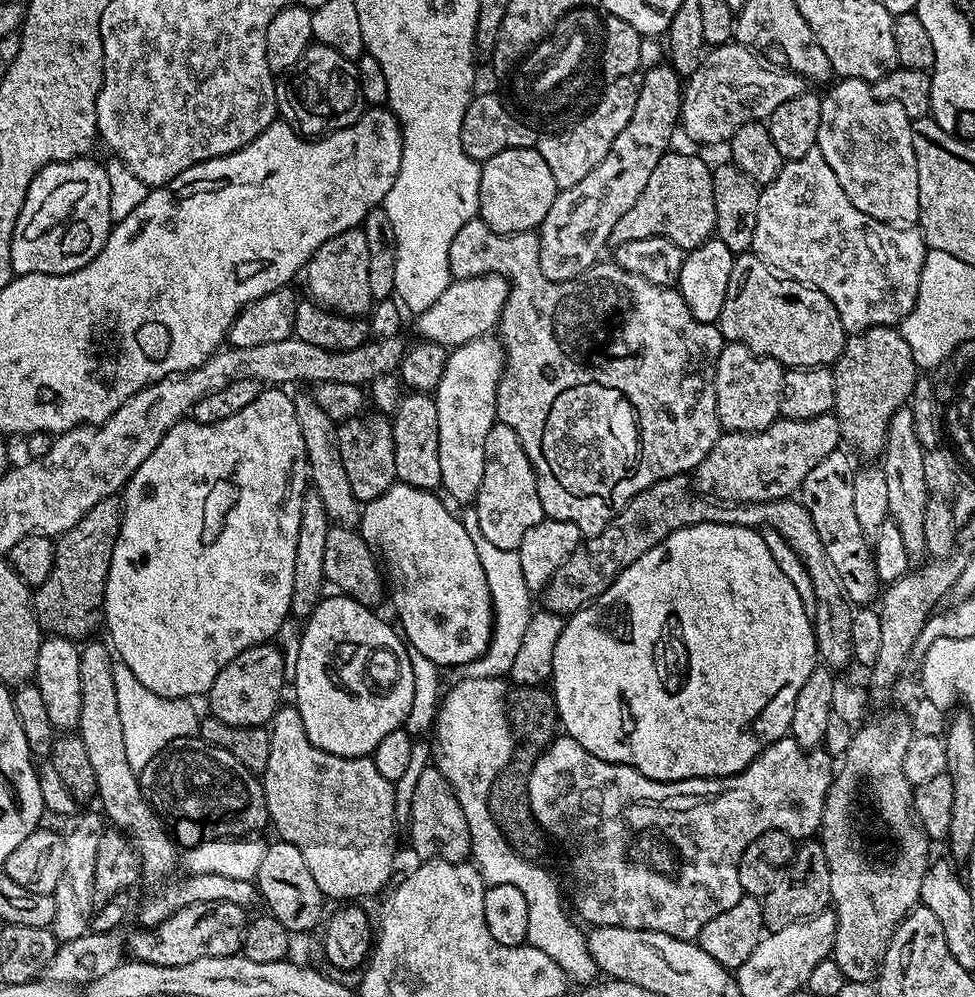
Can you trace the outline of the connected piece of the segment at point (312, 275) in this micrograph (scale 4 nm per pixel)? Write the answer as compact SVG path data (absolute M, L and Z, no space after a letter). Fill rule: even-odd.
M363 227L351 228L318 246L306 265L308 288L312 291L311 299L319 302L329 310L346 310L342 308L371 309L372 276L374 266L368 253L368 239Z

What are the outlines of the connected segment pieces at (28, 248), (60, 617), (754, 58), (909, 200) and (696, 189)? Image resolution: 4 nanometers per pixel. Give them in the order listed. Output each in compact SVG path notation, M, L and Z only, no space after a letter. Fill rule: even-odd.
M92 158L58 160L48 164L28 187L28 196L20 211L12 235L12 271L16 276L50 274L65 276L86 266L102 250L114 221L110 214L110 178L103 163L95 164Z
M119 495L107 496L90 506L87 514L55 541L54 568L46 582L34 589L32 605L41 633L77 642L91 637L104 619L104 587L124 517ZM92 632L92 633L91 633ZM84 636L84 637L83 637Z
M729 42L727 44L717 44L705 55L704 61L698 67L697 72L687 77L686 83L682 88L682 99L680 102L680 119L679 123L682 125L682 132L685 132L692 140L697 140L700 144L720 144L723 142L731 141L734 133L738 131L742 126L746 126L750 122L759 120L761 122L767 121L770 114L774 114L774 110L778 110L778 106L782 106L782 102L790 102L790 98L798 98L798 94L802 94L806 91L806 81L803 76L799 76L797 72L790 72L783 66L777 66L775 63L767 64L763 60L759 51L753 50L739 42Z
M843 77L836 83L821 97L817 151L820 151L827 165L834 170L842 190L846 190L846 198L850 198L850 202L854 202L854 206L858 206L862 214L883 224L915 225L920 219L918 170L914 155L912 121L906 110L898 102L882 102L874 98L869 81Z
M669 150L654 166L638 202L618 218L608 244L638 242L638 238L666 238L678 247L691 250L705 244L716 231L712 168L700 156Z

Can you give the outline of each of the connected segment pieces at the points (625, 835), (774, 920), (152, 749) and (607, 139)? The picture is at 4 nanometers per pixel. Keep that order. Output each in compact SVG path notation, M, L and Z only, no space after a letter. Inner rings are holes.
M567 734L557 735L556 739L544 749L544 752L534 762L534 766L530 770L530 778L528 779L528 801L530 802L530 810L534 814L534 818L538 822L538 826L543 828L549 837L552 836L560 843L560 848L564 851L564 856L568 859L568 868L572 871L572 904L576 907L575 915L588 926L618 926L619 928L633 928L634 930L654 930L662 934L670 934L679 940L695 941L699 937L702 926L706 926L706 922L710 922L710 918L714 918L714 914L722 914L722 910L730 910L730 906L734 906L734 902L738 902L741 896L744 895L742 890L742 882L738 882L738 862L742 858L742 854L746 850L746 846L750 846L750 842L754 842L754 838L758 838L758 834L766 834L770 830L778 830L784 832L790 837L799 838L812 838L817 835L820 823L822 822L822 814L826 806L826 794L832 785L832 778L834 775L834 760L824 751L823 747L816 746L811 750L805 750L796 740L785 738L782 740L775 740L769 744L759 756L756 757L754 762L750 762L750 766L746 766L738 774L733 776L717 776L715 778L701 778L698 780L651 780L642 775L638 770L634 770L625 764L611 764L602 758L598 758L594 754L590 754L590 750L586 750L578 742L574 742L574 738L570 738Z
M812 838L795 849L792 860L780 872L780 876L770 886L770 890L762 897L764 905L765 929L775 930L782 926L790 926L799 920L807 920L809 916L825 911L829 907L830 870L826 866L826 854L823 843Z
M113 663L114 690L118 690L118 714L122 714L122 734L126 741L126 762L134 769L142 769L154 754L158 754L170 742L183 736L194 736L199 733L202 717L196 713L191 699L175 700L169 696L154 694L126 665Z
M632 76L607 81L603 89L605 92L599 93L591 110L585 111L575 122L564 126L568 128L561 132L541 135L537 139L534 147L542 154L542 158L546 158L546 166L550 166L550 174L554 174L557 189L578 186L578 182L582 182L582 178L586 178L586 174L590 174L590 170L594 170L594 166L598 166L598 162L606 158L614 138L622 134L626 122L630 122L630 114L634 114L637 87L637 81Z

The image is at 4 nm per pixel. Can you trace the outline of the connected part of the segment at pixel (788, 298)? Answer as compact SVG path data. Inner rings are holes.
M755 254L736 256L718 327L725 341L744 344L758 356L774 358L785 369L835 365L846 343L842 318L826 294L777 274Z

